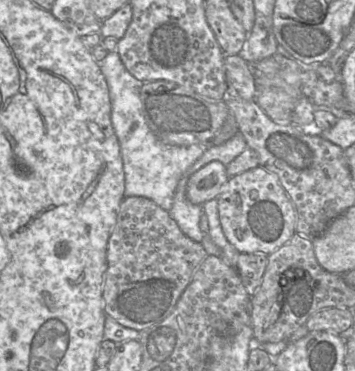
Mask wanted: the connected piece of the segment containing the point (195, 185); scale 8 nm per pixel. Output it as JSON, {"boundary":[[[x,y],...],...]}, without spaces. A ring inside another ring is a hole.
{"boundary":[[[213,161],[193,173],[188,180],[186,195],[196,205],[216,199],[229,176],[226,166],[220,161]]]}

